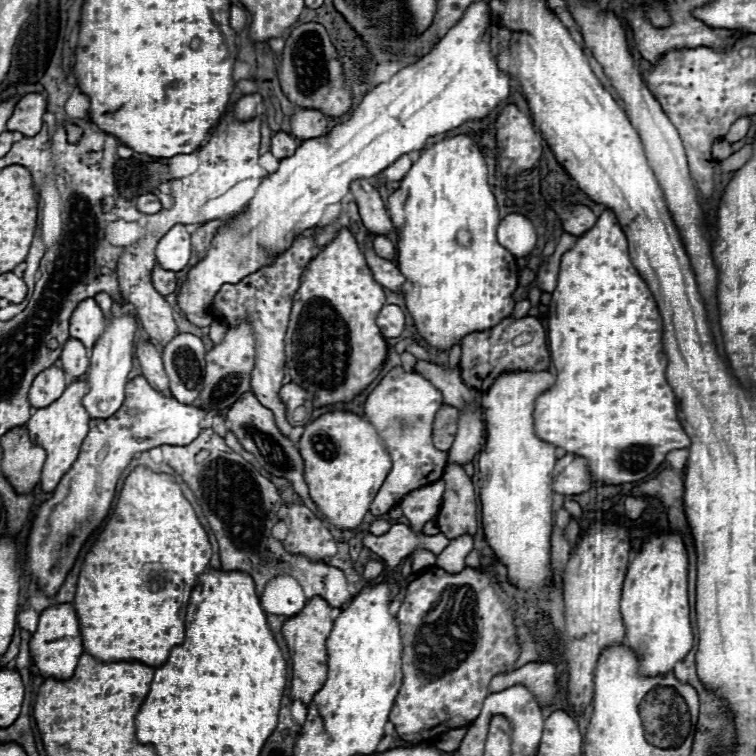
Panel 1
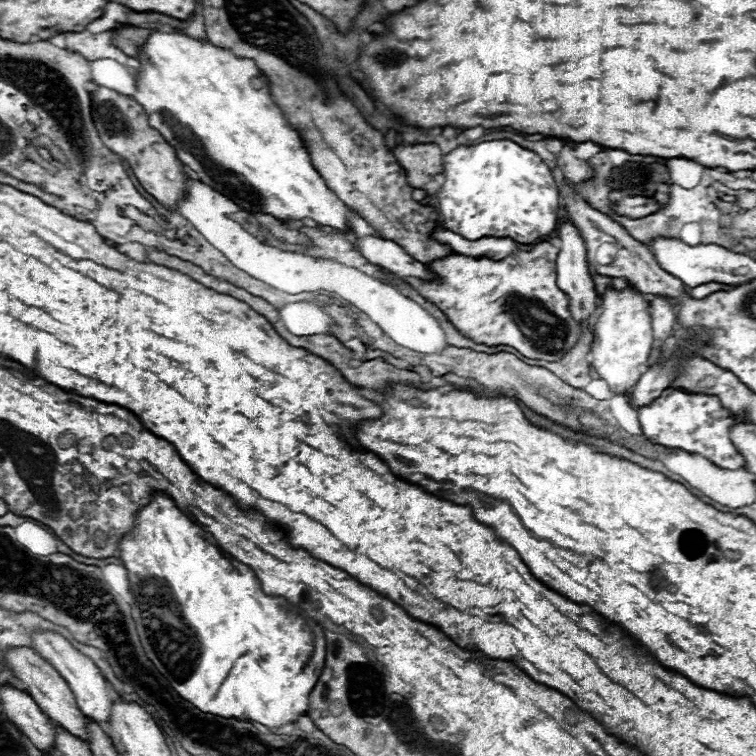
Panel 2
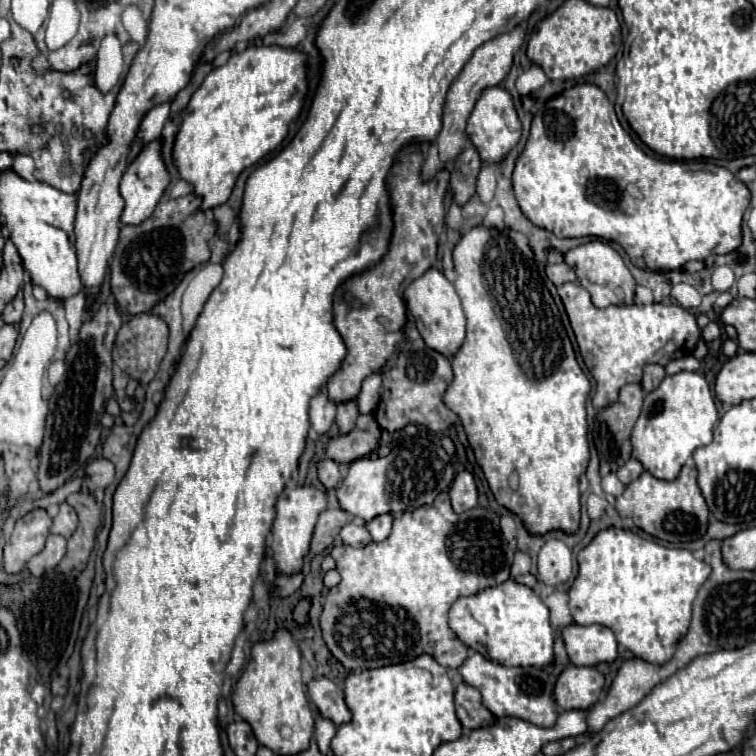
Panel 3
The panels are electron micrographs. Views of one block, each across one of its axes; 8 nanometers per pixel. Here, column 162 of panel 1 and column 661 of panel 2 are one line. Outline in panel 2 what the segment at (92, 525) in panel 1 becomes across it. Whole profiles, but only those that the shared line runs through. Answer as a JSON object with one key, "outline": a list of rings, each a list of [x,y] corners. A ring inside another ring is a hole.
{"outline":[[[666,388],[656,402],[638,410],[638,420],[640,420],[642,434],[654,444],[660,444],[666,448],[680,448],[690,454],[700,454],[712,464],[726,470],[744,468],[744,458],[732,446],[728,430],[736,422],[748,422],[748,420],[742,416],[734,416],[732,412],[722,408],[716,396],[688,394],[676,388]]]}

